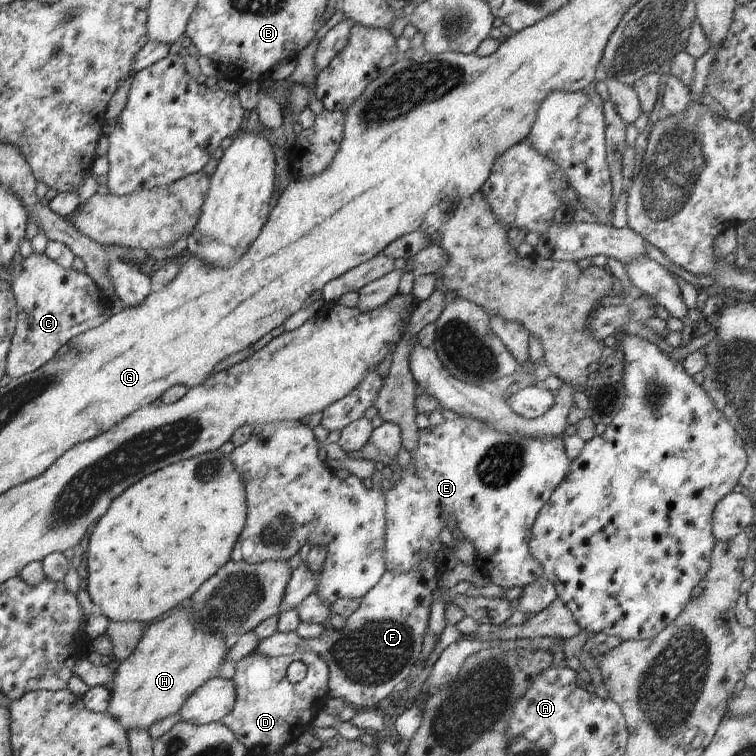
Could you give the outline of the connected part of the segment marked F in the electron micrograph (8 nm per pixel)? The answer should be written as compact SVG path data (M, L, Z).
M424 560L418 568L410 572L386 571L382 578L363 597L360 608L351 614L340 630L326 627L326 632L320 638L305 639L296 632L284 634L275 632L272 636L258 642L254 654L277 657L296 654L301 651L312 651L320 655L329 668L328 696L329 698L342 698L344 702L358 710L372 710L384 705L392 697L392 693L413 672L420 662L422 641L428 631L430 604L433 592L437 587L440 572L438 566Z

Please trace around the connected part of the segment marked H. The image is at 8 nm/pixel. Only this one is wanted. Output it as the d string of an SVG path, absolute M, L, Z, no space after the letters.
M185 606L166 619L150 624L134 652L120 661L115 671L109 685L112 696L106 714L116 718L126 732L136 728L149 730L154 722L178 714L195 690L217 676L228 648L222 634L200 626Z

